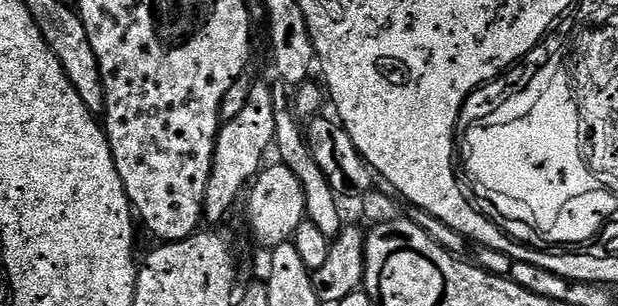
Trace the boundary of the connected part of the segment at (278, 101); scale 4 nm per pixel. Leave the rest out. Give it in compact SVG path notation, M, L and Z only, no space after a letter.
M273 84L271 86L273 112L276 120L276 131L274 133L274 149L278 151L279 162L293 173L302 185L305 199L305 218L313 224L326 240L334 240L344 225L338 211L339 202L334 192L329 187L324 175L315 163L307 143L305 141L301 126L298 127L298 115L294 109L295 90L287 85Z

